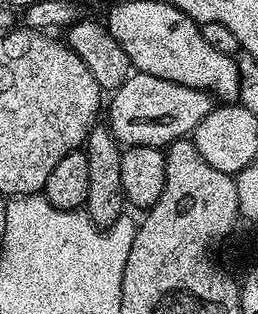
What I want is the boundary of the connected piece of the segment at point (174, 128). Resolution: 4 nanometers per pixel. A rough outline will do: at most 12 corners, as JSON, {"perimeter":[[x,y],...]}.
{"perimeter":[[129,74],[106,107],[125,148],[167,148],[214,106],[206,91]]}

